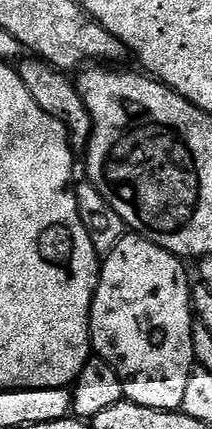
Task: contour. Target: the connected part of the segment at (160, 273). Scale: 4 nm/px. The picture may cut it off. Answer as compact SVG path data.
M126 235L116 244L111 251L103 258L100 267L100 278L96 284L96 294L92 300L92 314L88 329L92 333L92 348L95 356L101 357L118 375L124 384L124 395L127 400L133 401L135 405L150 407L151 409L163 409L165 411L176 411L181 408L186 399L186 383L190 383L190 375L194 368L196 356L192 346L192 327L194 324L194 314L192 311L192 285L188 281L188 273L184 270L185 262L176 257L170 251L158 247L152 241L147 241L145 237L139 235Z

